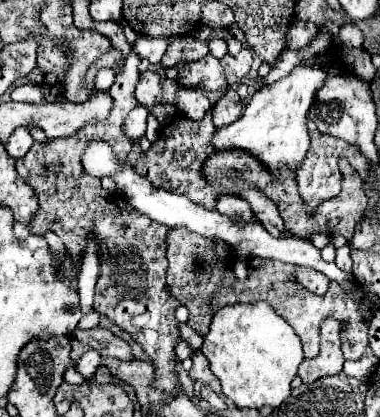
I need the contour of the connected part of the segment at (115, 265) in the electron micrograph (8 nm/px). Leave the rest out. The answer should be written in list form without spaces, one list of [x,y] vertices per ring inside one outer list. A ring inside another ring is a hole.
[[[130,53],[122,73],[116,77],[116,83],[110,89],[114,99],[114,107],[106,121],[94,121],[78,129],[74,137],[54,139],[46,145],[34,143],[26,157],[16,161],[16,171],[22,175],[24,181],[36,189],[38,203],[40,203],[40,233],[54,231],[66,245],[70,253],[76,257],[86,249],[86,237],[90,231],[100,235],[100,277],[96,283],[96,299],[94,309],[100,315],[106,315],[114,321],[120,329],[128,331],[132,339],[144,349],[144,353],[152,359],[154,365],[154,387],[168,393],[170,397],[178,397],[182,385],[178,381],[176,371],[176,343],[180,341],[178,319],[174,317],[180,303],[170,295],[166,285],[166,233],[164,225],[150,221],[146,215],[138,213],[124,197],[118,193],[110,193],[102,189],[100,179],[86,177],[80,155],[84,147],[94,141],[102,139],[112,143],[118,149],[120,143],[132,143],[122,125],[126,115],[138,105],[134,101],[134,89],[138,85],[140,59]]]

